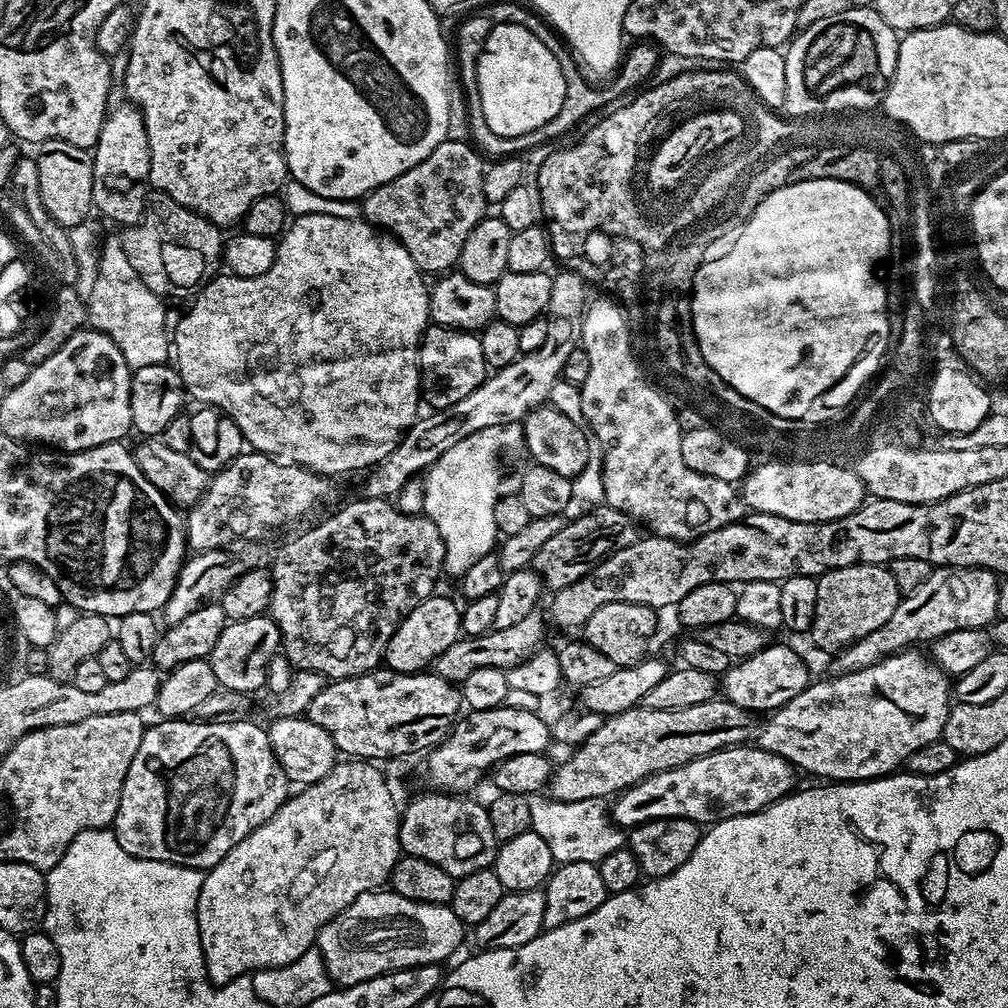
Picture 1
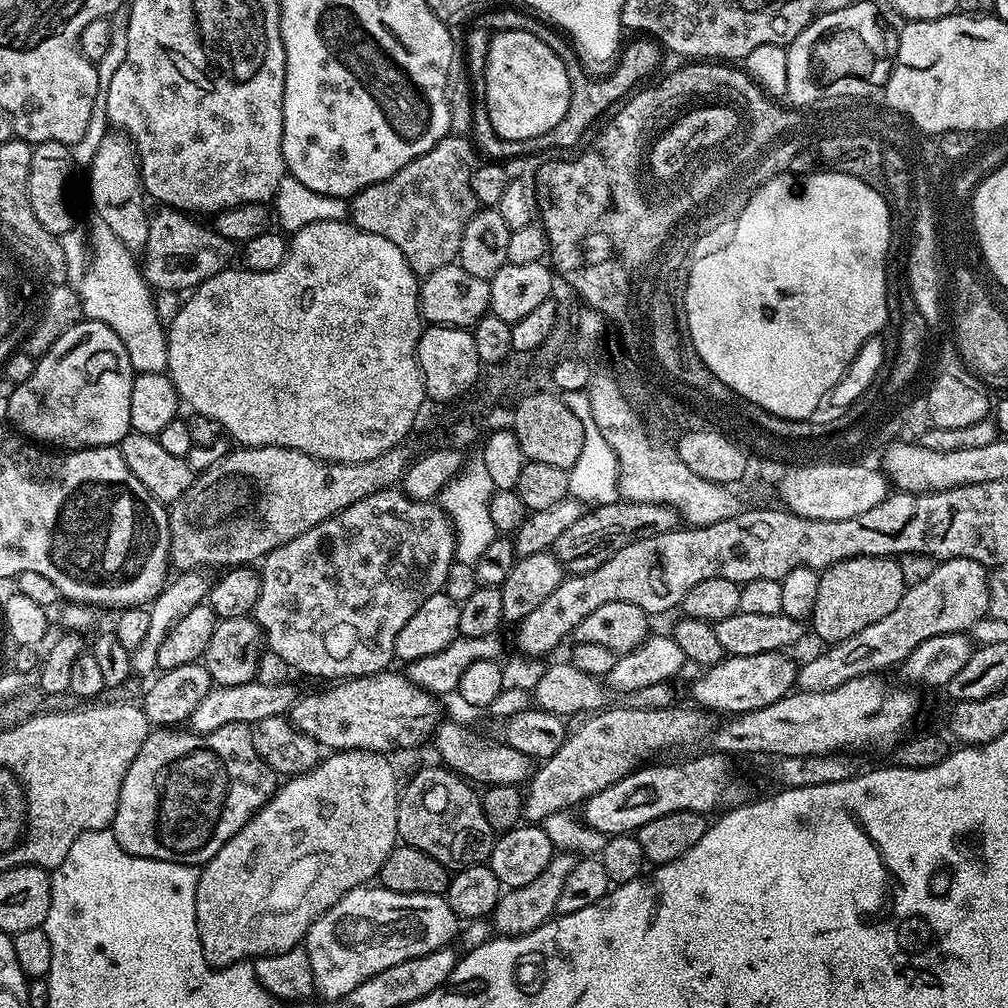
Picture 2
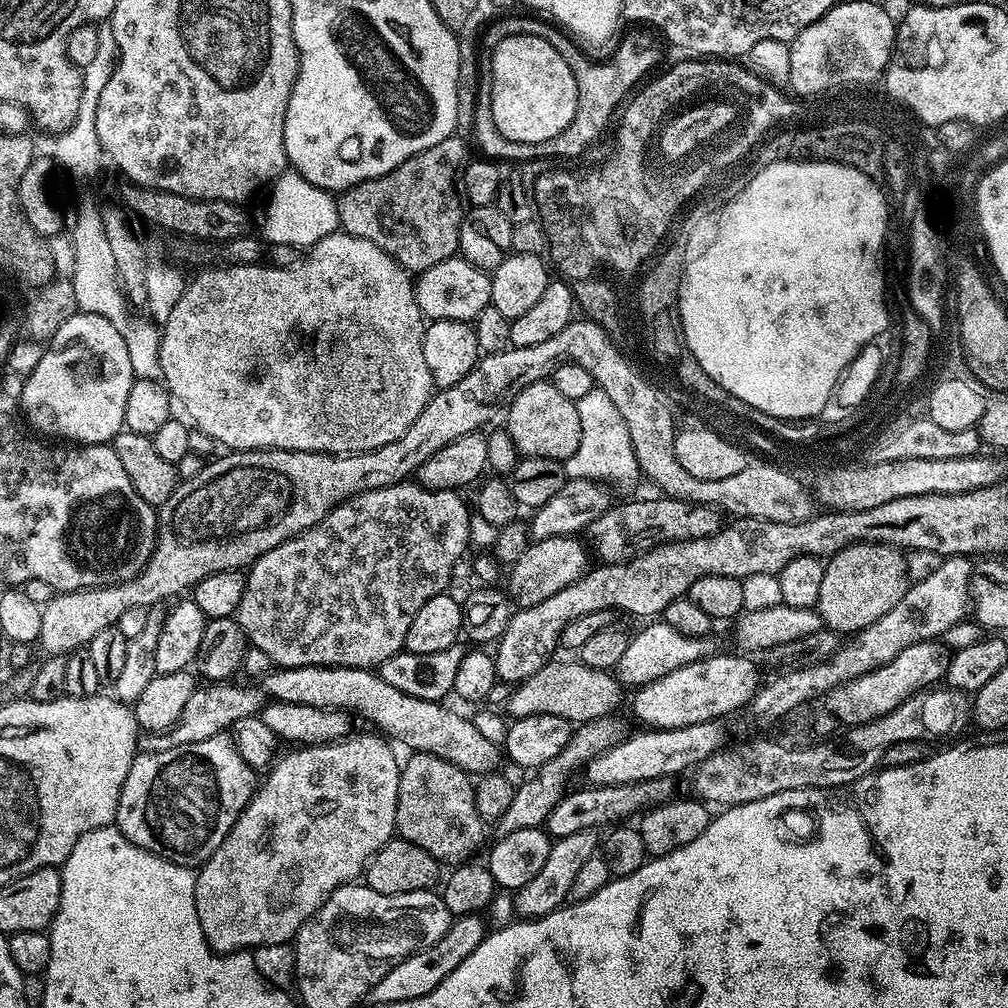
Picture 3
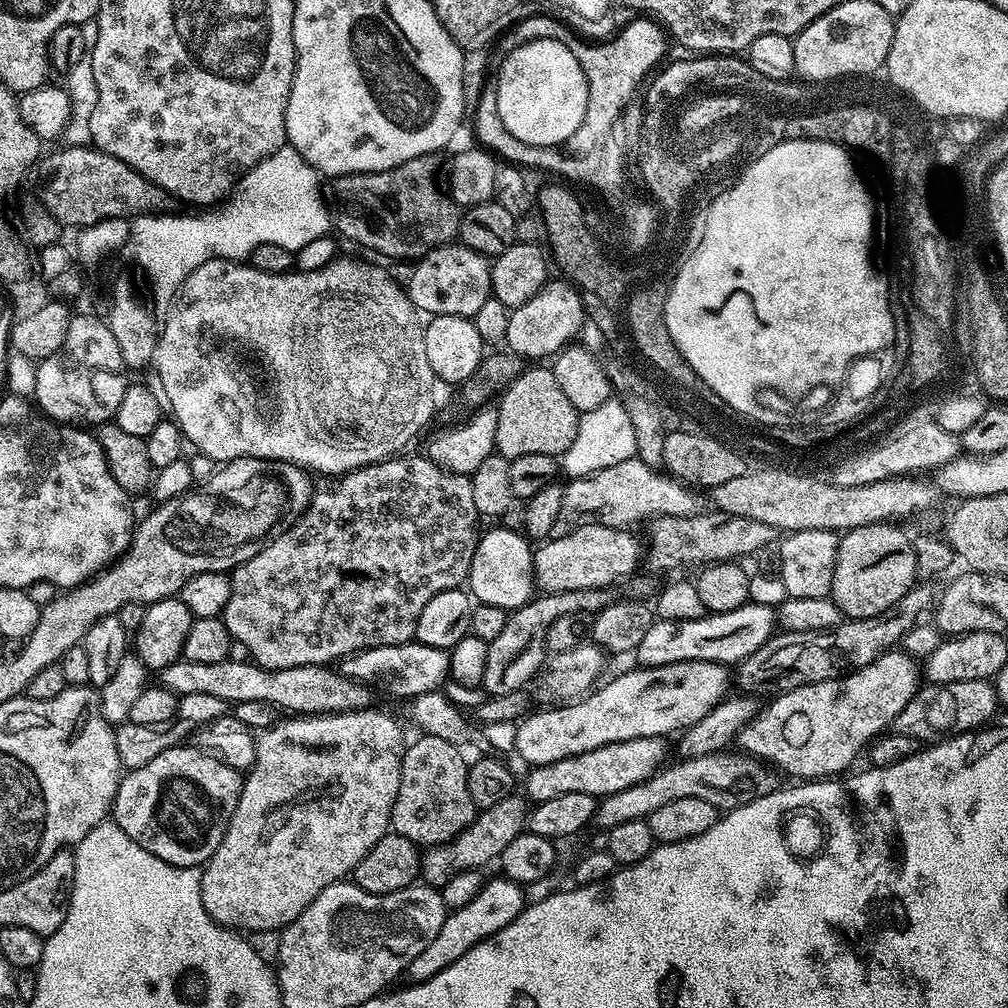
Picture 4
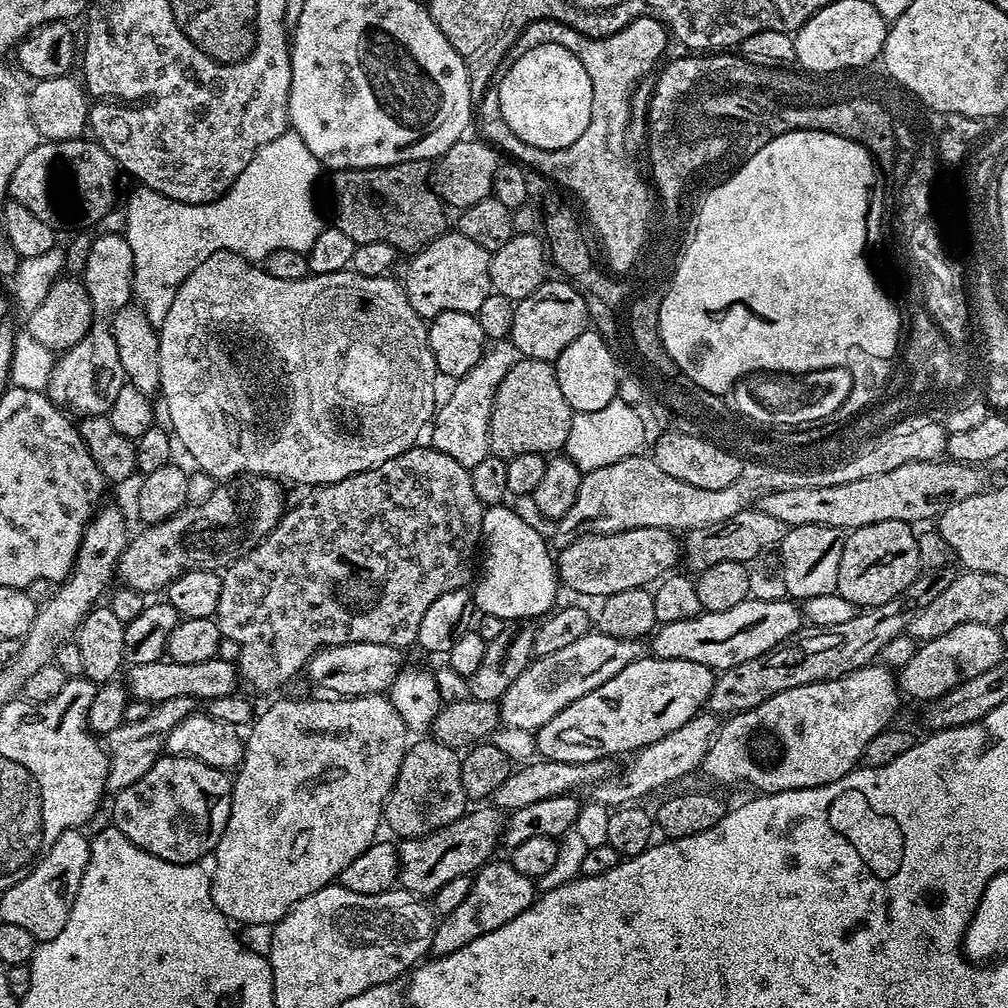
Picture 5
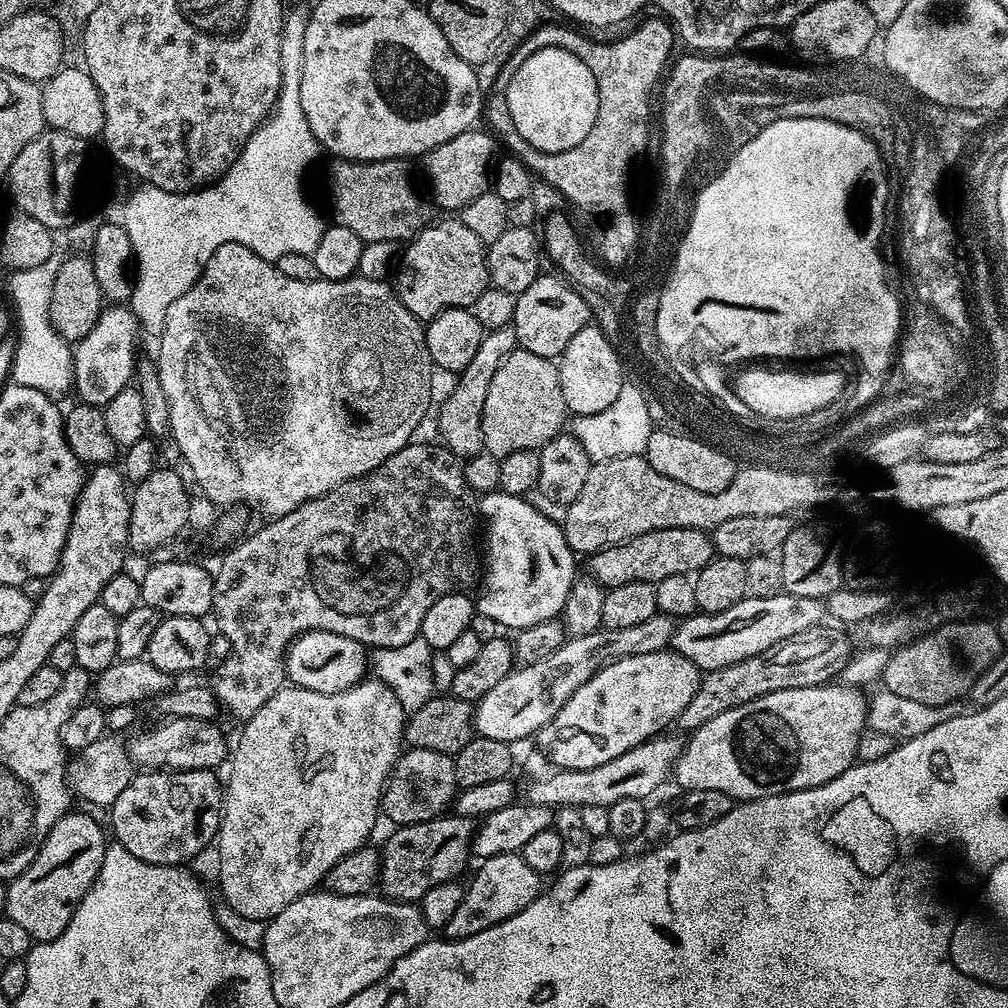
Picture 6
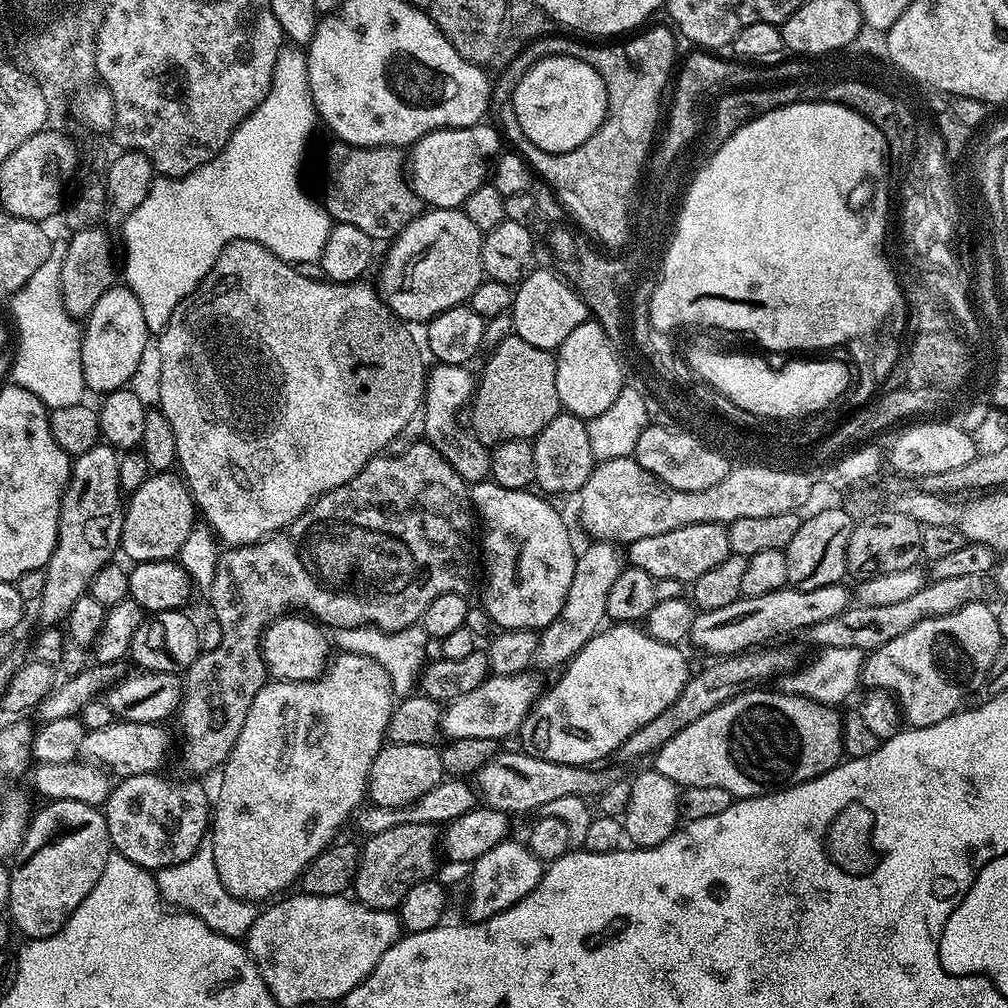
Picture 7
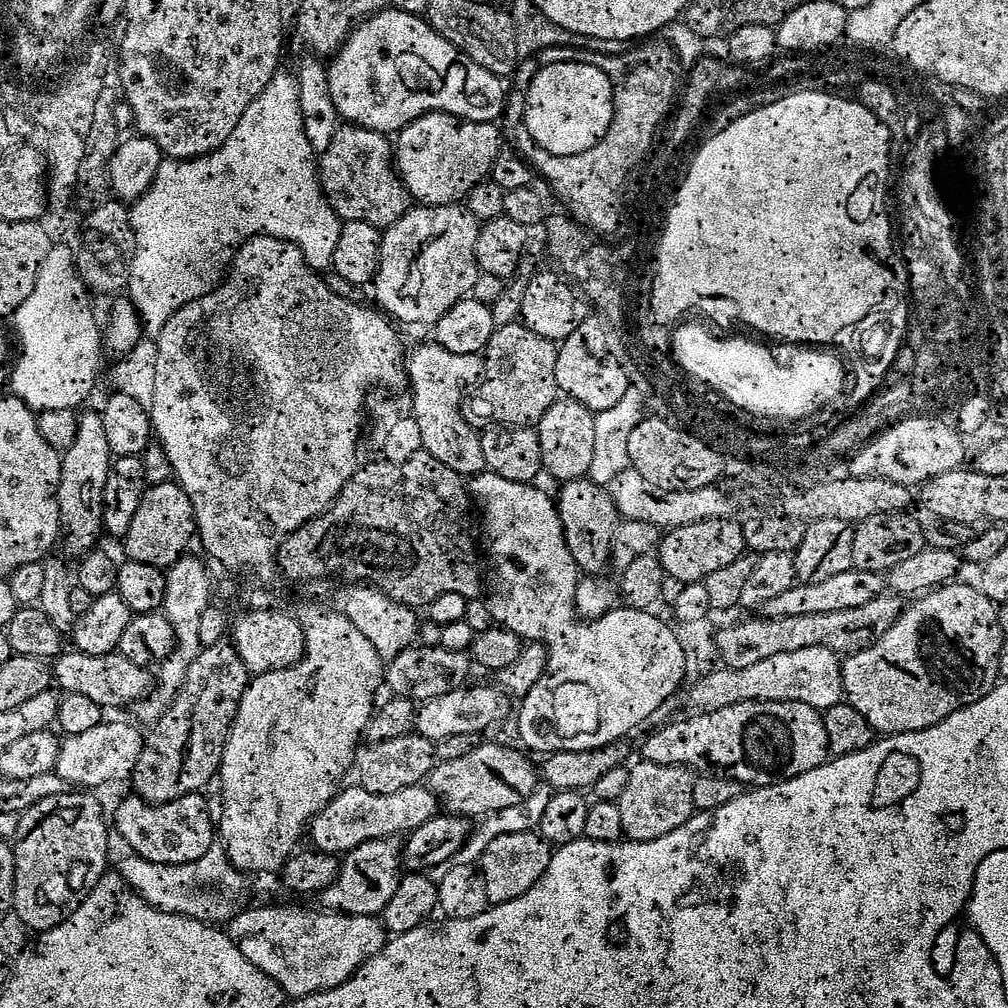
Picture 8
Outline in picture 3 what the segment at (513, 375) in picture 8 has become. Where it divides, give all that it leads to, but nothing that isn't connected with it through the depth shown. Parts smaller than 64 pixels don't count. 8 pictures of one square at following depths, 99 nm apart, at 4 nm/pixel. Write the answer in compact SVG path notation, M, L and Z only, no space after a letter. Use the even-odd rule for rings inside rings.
M539 380L522 390L506 410L508 436L521 457L550 458L561 462L569 460L582 442L582 418L578 418L576 401L566 398L548 380Z

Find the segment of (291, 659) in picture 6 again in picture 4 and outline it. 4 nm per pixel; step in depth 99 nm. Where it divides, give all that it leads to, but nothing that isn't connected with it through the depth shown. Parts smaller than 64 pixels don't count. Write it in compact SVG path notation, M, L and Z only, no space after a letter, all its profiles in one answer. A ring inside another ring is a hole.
M415 642L378 646L347 657L343 661L342 671L345 676L356 680L359 684L368 685L377 693L385 692L388 696L415 698L431 692L439 692L444 688L444 680L446 684L449 679L450 658L448 654L447 648L435 648Z

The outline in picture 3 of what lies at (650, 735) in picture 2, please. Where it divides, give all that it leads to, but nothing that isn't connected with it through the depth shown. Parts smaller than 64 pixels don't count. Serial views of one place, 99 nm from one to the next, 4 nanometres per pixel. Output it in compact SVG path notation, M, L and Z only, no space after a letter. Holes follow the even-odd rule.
M601 718L592 720L589 724L581 724L573 731L570 742L561 752L550 762L546 762L542 767L535 769L522 785L516 786L514 799L510 801L510 807L506 809L506 814L502 814L500 820L495 821L495 835L497 837L506 834L514 834L514 830L526 830L527 828L539 828L547 821L550 810L566 794L564 788L564 775L574 768L586 766L600 752L605 752L617 743L615 719Z

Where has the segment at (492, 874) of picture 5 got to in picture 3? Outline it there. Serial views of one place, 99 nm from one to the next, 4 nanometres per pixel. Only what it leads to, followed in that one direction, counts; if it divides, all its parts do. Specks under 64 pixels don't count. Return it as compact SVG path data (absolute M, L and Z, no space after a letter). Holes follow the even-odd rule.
M480 914L455 917L452 926L442 938L438 938L438 942L434 942L434 946L415 952L410 958L398 962L398 966L394 966L394 970L390 970L386 978L379 980L372 988L370 1000L391 1006L394 1002L406 1002L410 998L422 998L422 994L430 994L430 990L434 990L434 986L438 986L442 978L454 974L454 970L458 970L458 966L462 966L462 962L466 962L466 958L470 958L474 950L478 950L490 931L489 925L484 925L484 918Z

